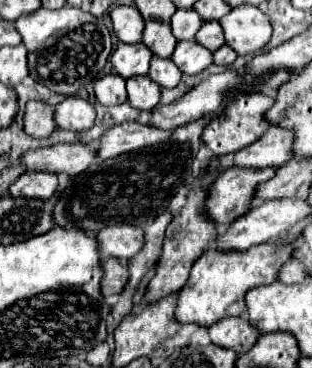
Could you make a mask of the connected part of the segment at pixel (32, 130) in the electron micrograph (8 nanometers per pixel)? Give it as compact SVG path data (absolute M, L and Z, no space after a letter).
M29 101L25 105L23 113L23 129L29 137L49 137L55 131L55 119L53 119L53 107L43 101Z

